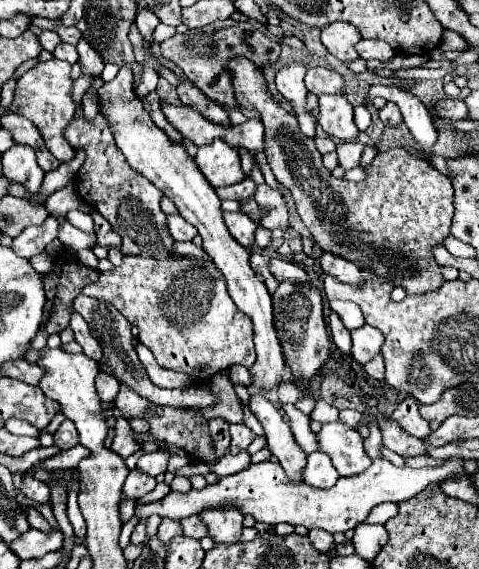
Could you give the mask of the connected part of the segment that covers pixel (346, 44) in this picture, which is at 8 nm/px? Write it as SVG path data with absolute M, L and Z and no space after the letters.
M332 22L332 26L324 26L320 40L326 50L342 62L358 58L354 44L360 40L360 32L348 22Z

